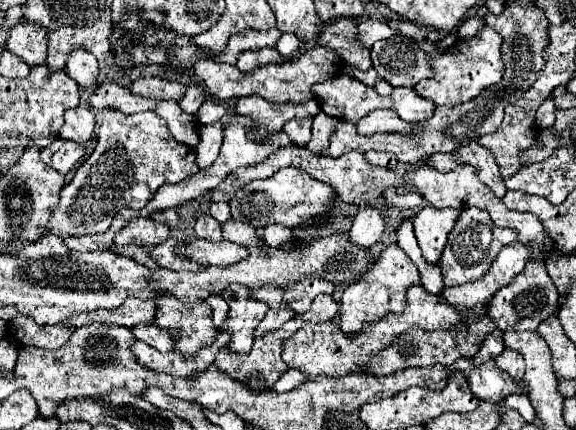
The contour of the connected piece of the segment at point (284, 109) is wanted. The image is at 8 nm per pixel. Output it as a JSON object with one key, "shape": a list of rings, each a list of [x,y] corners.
{"shape":[[[240,97],[236,101],[236,113],[250,117],[256,125],[248,131],[252,139],[264,141],[266,137],[278,133],[282,125],[294,117],[314,117],[320,111],[318,101],[308,101],[302,105],[292,103],[270,103],[262,97]]]}

